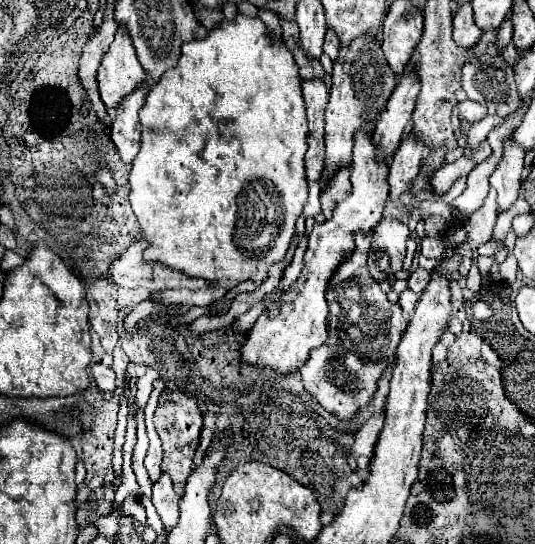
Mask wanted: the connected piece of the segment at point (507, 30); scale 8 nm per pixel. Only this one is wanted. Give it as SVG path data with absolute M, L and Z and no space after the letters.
M504 21L502 27L500 27L500 31L498 31L498 43L496 45L500 49L504 49L510 43L512 43L512 23L510 21Z

